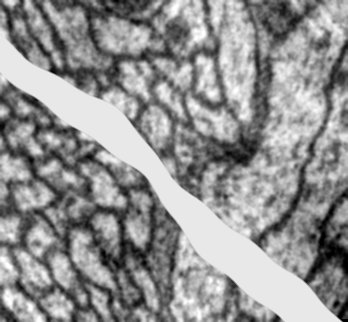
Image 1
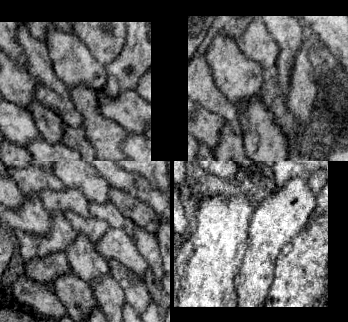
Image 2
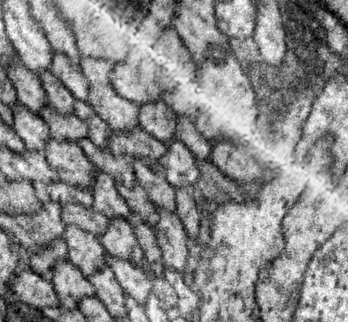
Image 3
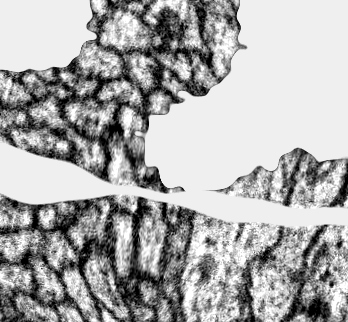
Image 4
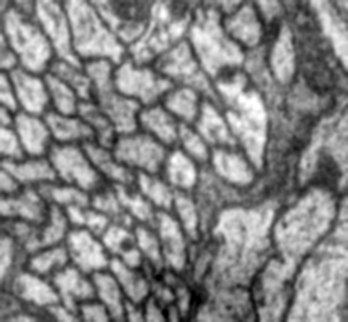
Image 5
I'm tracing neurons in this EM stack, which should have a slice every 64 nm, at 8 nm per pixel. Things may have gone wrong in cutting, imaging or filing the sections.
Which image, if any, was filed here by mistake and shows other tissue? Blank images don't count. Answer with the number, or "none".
none

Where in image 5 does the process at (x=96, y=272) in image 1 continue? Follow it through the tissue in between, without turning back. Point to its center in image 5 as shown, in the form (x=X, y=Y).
(x=137, y=289)

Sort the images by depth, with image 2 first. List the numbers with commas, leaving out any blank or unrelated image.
2, 5, 3, 4, 1

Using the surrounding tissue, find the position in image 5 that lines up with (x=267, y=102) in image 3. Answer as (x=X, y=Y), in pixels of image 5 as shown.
(x=274, y=106)

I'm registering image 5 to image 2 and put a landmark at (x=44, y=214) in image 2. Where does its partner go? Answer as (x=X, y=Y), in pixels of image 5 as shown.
(x=49, y=214)

